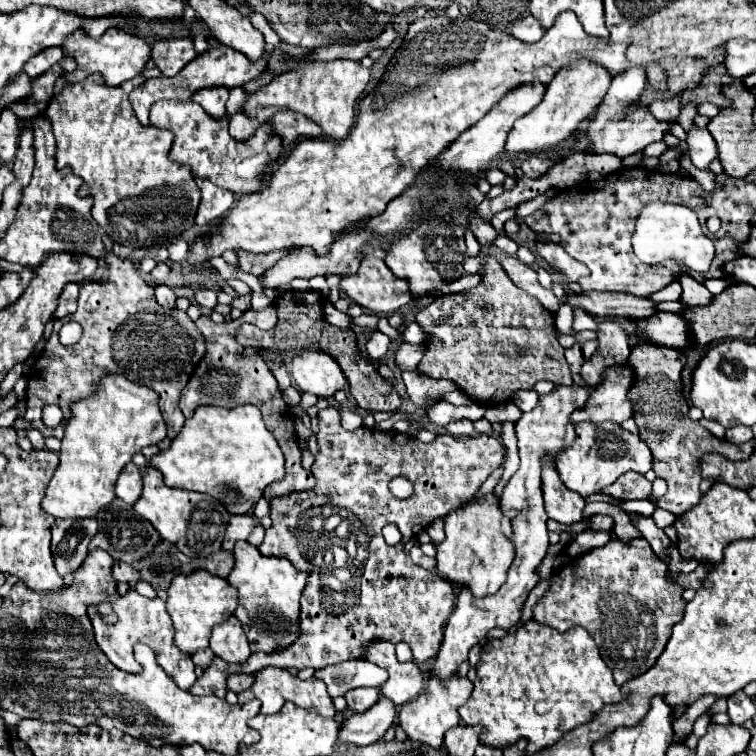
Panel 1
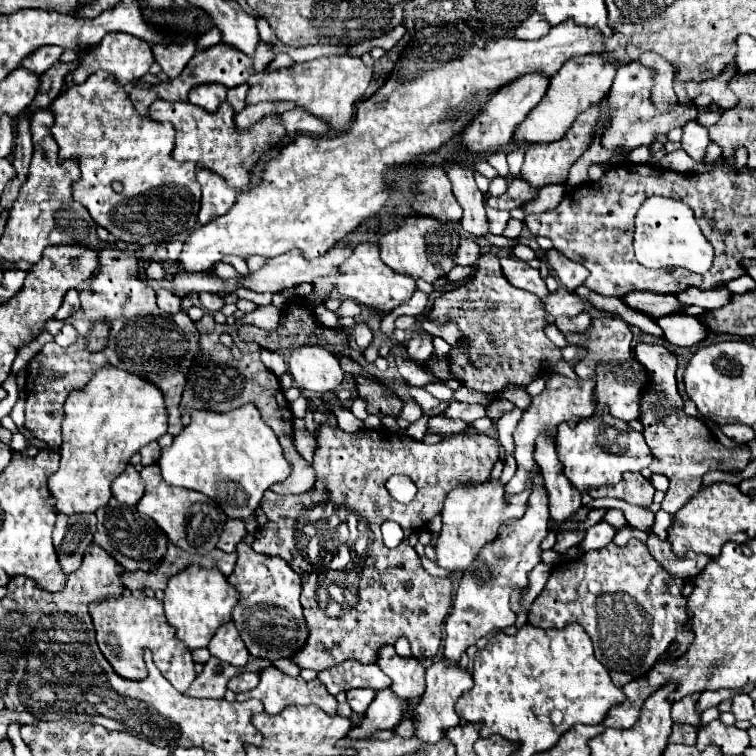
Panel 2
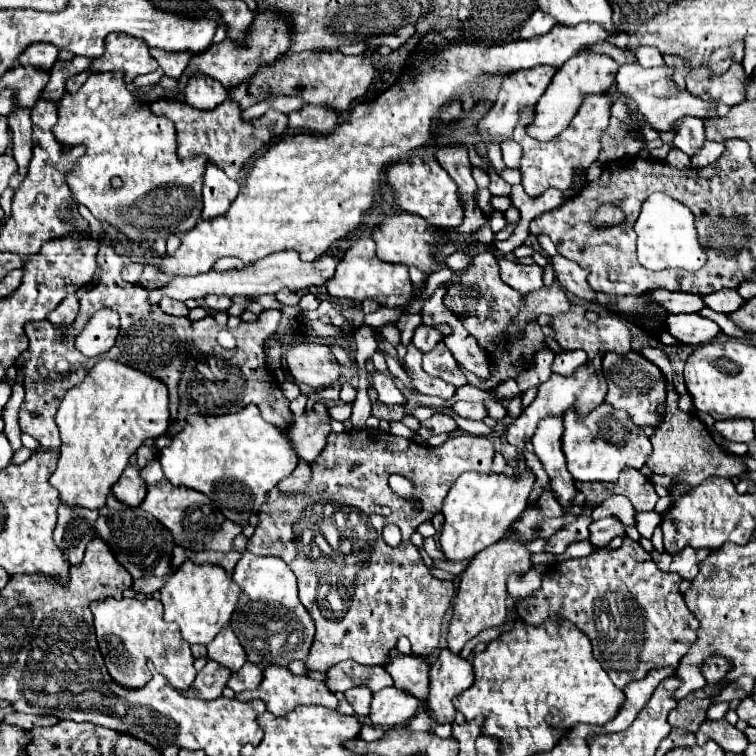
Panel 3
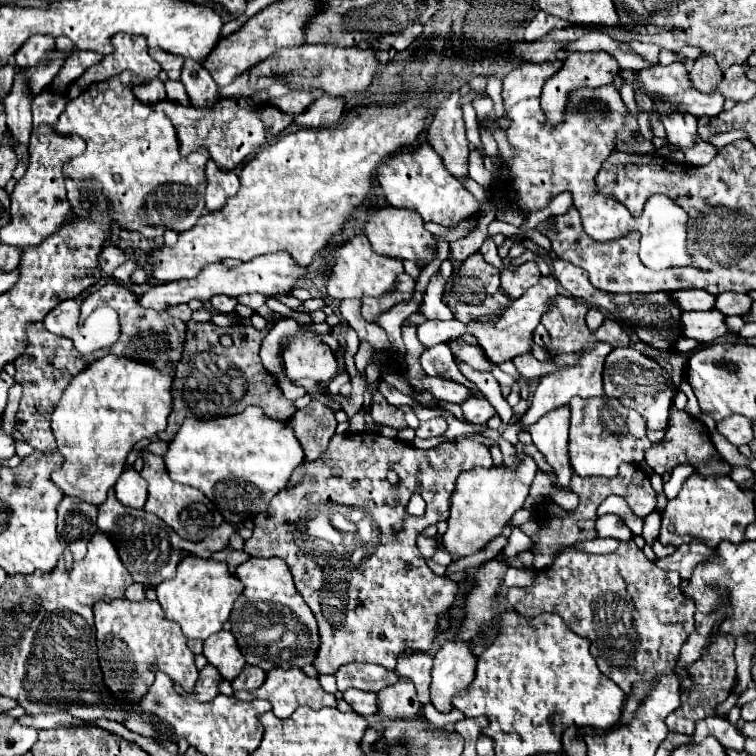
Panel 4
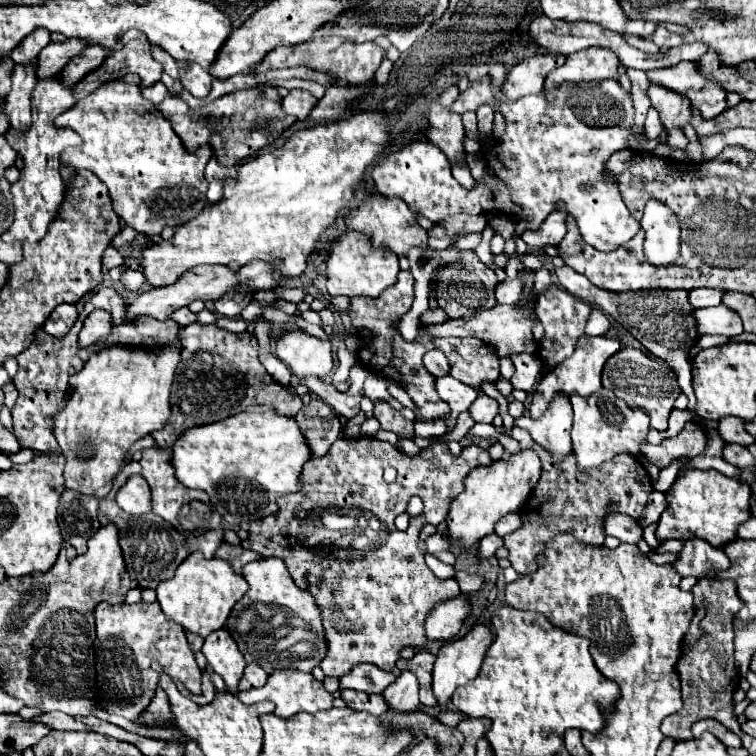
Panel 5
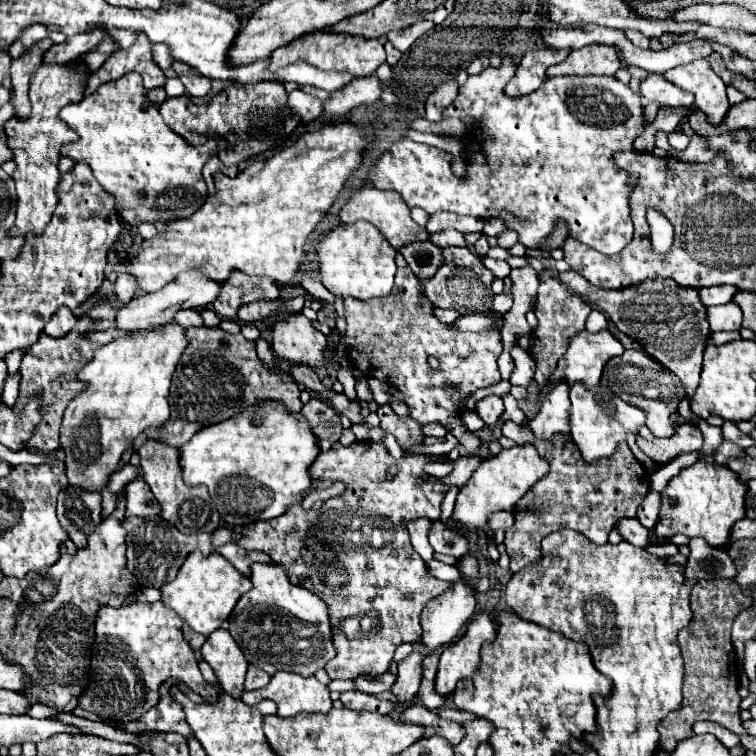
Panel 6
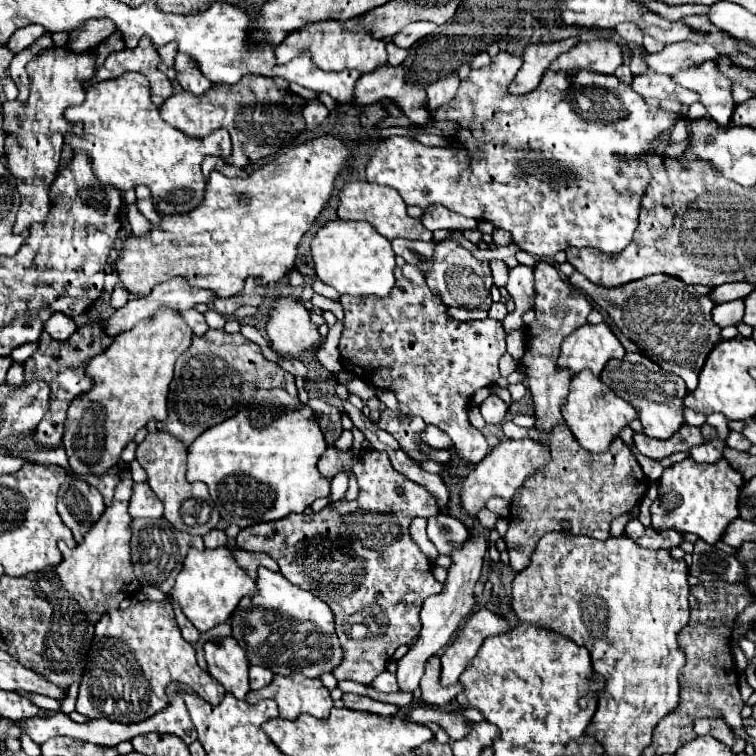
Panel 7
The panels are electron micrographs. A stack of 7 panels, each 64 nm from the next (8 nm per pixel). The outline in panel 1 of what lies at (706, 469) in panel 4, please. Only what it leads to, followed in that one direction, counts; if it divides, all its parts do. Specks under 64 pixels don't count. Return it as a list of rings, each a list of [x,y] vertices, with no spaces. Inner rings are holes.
[[[638,344],[632,348],[628,366],[636,372],[636,384],[632,386],[630,400],[634,404],[634,420],[640,426],[640,438],[652,450],[652,470],[656,476],[668,482],[666,495],[656,505],[676,516],[692,508],[700,500],[700,460],[706,452],[718,452],[728,460],[746,460],[752,456],[752,442],[730,444],[712,436],[700,422],[688,418],[688,402],[682,396],[680,372],[684,368],[684,356],[676,348]]]

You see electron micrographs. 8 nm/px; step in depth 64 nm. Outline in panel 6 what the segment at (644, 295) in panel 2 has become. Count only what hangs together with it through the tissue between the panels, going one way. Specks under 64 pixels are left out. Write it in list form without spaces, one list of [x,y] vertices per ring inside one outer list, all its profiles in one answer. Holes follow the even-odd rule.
[[[722,284],[722,286],[712,286],[712,288],[702,288],[702,290],[700,290],[700,298],[702,298],[704,304],[708,304],[708,306],[728,304],[728,302],[734,298],[734,294],[738,294],[738,292],[740,292],[740,288]]]

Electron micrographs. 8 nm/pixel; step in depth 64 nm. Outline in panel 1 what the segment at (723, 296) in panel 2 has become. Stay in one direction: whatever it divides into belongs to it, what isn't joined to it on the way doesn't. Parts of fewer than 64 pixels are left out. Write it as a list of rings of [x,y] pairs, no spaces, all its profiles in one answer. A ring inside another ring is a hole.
[[[684,276],[684,280],[680,280],[680,284],[682,284],[680,302],[684,302],[684,304],[690,304],[690,306],[706,306],[714,298],[708,292],[706,286],[696,284],[696,280],[690,280],[690,276]]]

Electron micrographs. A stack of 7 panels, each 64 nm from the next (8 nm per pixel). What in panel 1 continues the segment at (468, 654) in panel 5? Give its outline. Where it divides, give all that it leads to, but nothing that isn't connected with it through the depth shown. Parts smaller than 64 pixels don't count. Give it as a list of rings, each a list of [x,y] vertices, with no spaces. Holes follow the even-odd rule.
[[[430,674],[424,694],[400,708],[400,726],[404,728],[408,739],[424,742],[432,748],[440,748],[444,742],[446,730],[458,726],[458,722],[460,722],[458,708],[466,702],[470,692],[472,692],[472,682],[468,678],[452,674],[448,680],[440,682],[438,676]]]

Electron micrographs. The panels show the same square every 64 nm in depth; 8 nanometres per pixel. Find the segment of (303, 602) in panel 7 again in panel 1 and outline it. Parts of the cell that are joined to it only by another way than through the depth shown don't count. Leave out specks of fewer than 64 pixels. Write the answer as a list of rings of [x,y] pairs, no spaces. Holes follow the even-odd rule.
[[[238,542],[234,546],[234,570],[228,582],[238,590],[236,618],[248,636],[252,652],[280,652],[292,646],[300,636],[300,596],[306,586],[306,574],[298,572],[288,560],[264,556],[256,546]]]

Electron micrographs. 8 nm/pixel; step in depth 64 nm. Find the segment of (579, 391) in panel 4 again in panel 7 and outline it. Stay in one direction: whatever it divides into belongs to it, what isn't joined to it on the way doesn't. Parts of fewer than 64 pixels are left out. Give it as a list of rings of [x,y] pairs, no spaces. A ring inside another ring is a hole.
[[[606,322],[584,324],[576,328],[572,336],[564,338],[558,366],[568,368],[572,374],[592,368],[598,376],[612,356],[624,356],[624,348],[610,326]]]

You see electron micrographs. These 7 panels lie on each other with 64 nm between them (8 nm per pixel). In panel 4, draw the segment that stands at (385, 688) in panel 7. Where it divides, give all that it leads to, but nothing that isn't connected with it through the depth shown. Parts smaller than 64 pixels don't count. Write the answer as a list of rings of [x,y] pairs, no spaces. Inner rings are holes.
[[[346,664],[336,672],[338,690],[344,692],[346,688],[358,688],[364,692],[380,692],[382,688],[394,684],[398,676],[378,664]]]

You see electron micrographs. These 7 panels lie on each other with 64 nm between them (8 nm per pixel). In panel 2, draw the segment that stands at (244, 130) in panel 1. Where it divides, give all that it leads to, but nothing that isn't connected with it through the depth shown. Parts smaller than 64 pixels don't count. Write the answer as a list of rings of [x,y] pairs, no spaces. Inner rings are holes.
[[[260,102],[255,105],[248,105],[234,117],[236,127],[244,132],[249,130],[256,122],[268,114],[282,114],[286,110],[292,110],[296,104],[292,102]]]

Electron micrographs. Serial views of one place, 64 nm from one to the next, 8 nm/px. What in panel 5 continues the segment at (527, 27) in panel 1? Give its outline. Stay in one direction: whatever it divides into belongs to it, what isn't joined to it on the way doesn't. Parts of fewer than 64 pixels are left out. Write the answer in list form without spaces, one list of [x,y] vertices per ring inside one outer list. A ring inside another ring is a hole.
[[[540,16],[532,22],[530,26],[530,38],[536,40],[544,50],[548,52],[556,52],[556,54],[572,54],[572,52],[578,52],[578,50],[586,50],[590,46],[600,46],[600,48],[610,48],[612,52],[616,52],[616,56],[620,58],[620,62],[624,64],[624,68],[638,68],[638,70],[654,70],[654,68],[670,68],[670,66],[676,66],[678,62],[682,60],[688,60],[688,62],[696,62],[700,60],[702,54],[708,52],[708,46],[706,44],[700,44],[700,42],[694,42],[694,44],[688,44],[688,46],[676,46],[676,48],[668,48],[664,54],[658,52],[658,54],[644,54],[640,50],[636,50],[634,46],[630,46],[622,34],[618,32],[612,32],[612,30],[606,30],[602,26],[596,26],[596,24],[568,24],[564,20],[548,20],[546,16]]]

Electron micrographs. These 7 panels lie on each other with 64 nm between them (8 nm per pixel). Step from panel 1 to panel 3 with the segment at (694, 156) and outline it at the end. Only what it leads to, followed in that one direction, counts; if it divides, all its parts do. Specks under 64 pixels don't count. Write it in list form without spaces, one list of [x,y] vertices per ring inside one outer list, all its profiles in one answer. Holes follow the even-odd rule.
[[[684,116],[674,124],[674,146],[688,156],[696,154],[704,144],[704,122],[694,116]]]

